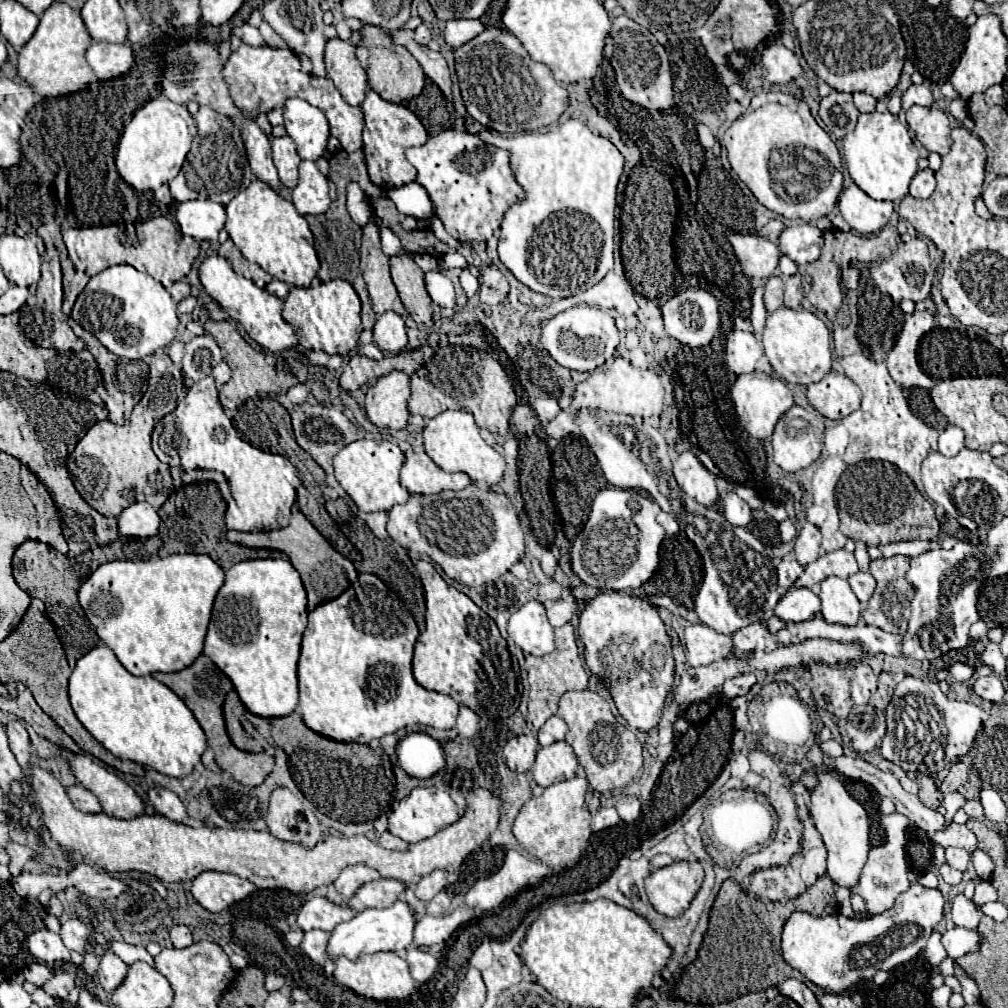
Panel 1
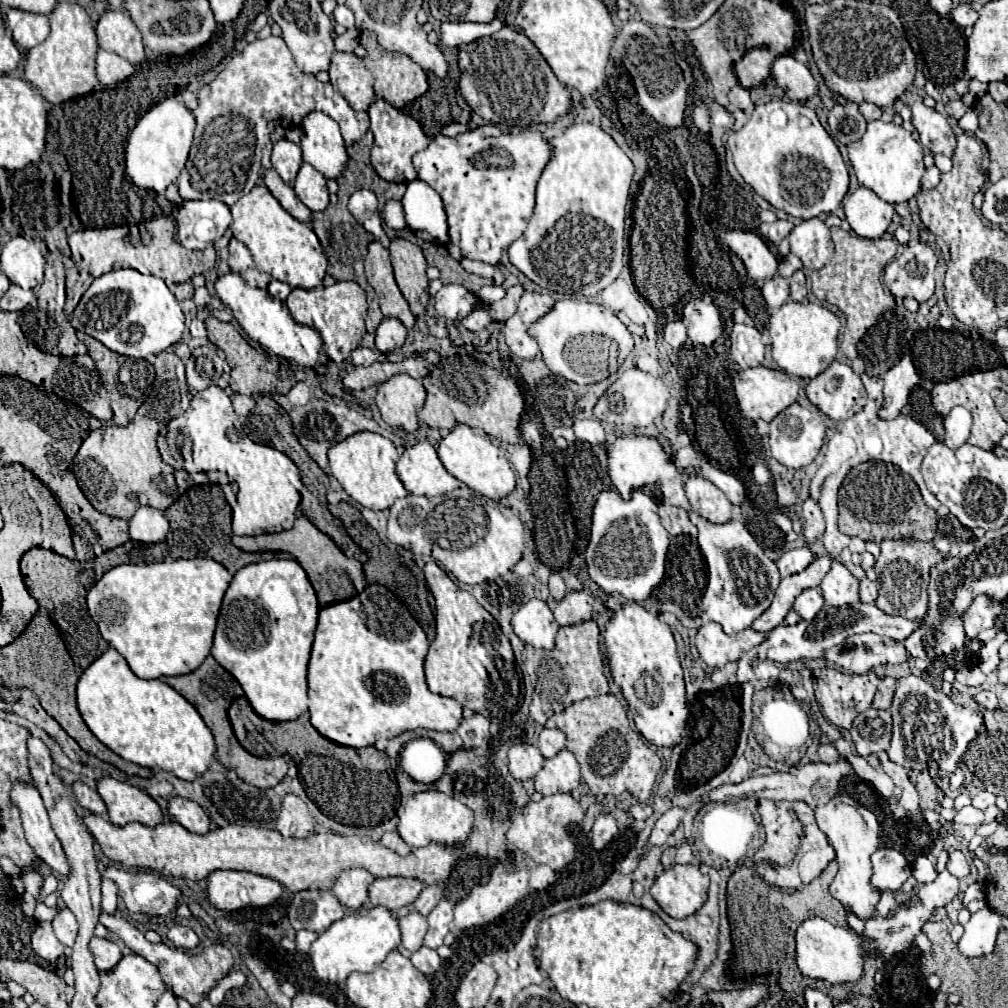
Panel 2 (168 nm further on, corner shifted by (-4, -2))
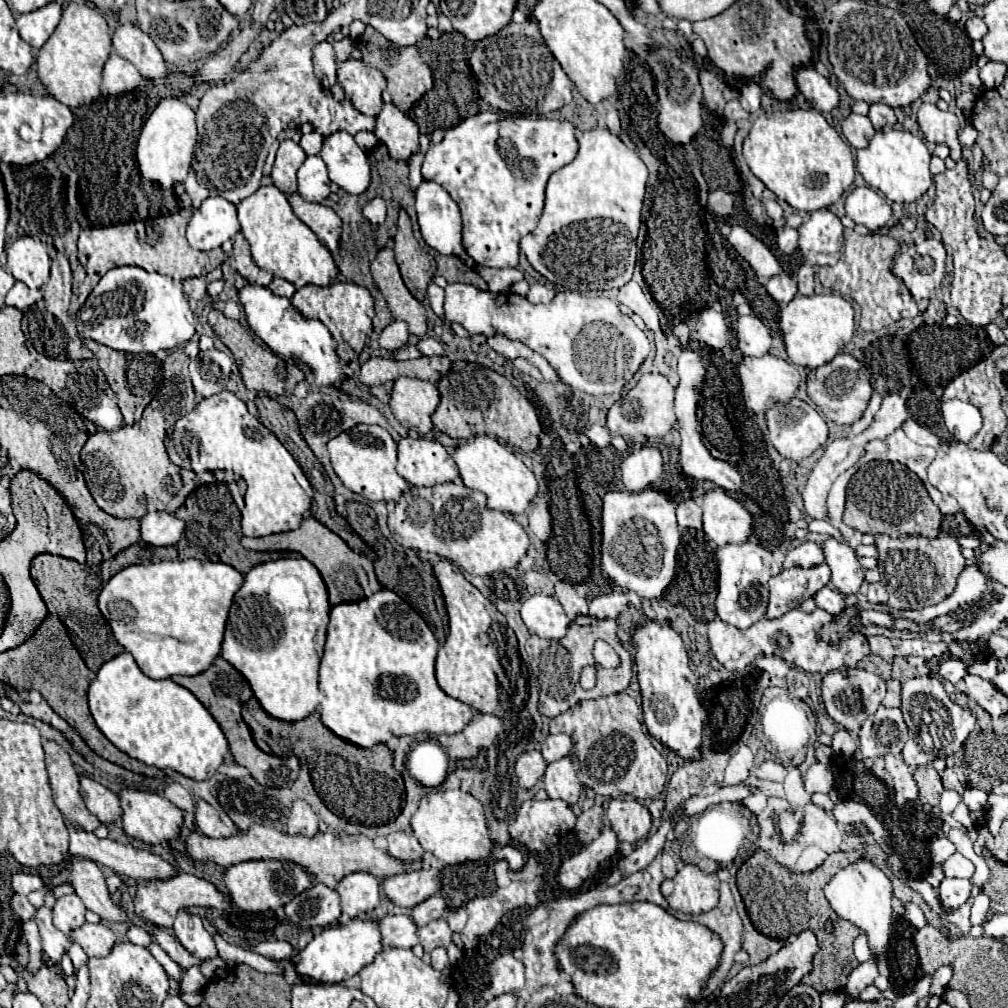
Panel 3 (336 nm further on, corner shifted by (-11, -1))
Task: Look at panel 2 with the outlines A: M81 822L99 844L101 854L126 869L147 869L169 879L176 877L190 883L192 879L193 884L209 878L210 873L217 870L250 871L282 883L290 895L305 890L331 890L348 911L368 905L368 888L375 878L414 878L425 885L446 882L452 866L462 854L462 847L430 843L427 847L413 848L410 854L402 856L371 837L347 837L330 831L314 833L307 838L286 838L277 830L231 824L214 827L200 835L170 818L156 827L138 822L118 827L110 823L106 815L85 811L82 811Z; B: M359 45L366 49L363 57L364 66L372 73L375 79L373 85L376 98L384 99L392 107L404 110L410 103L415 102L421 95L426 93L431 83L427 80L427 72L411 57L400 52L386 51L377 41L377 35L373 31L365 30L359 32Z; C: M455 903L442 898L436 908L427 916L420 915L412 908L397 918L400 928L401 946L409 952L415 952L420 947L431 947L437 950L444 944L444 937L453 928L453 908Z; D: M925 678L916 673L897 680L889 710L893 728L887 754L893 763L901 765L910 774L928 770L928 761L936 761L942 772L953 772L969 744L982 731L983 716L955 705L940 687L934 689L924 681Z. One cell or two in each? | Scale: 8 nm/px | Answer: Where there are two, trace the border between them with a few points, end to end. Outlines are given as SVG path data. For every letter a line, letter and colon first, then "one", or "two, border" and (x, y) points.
A: two, border (374, 878), (363, 867), (348, 868), (335, 879), (330, 887), (331, 889)
B: one
C: two, border (427, 916), (427, 928), (422, 939), (423, 945)
D: one

